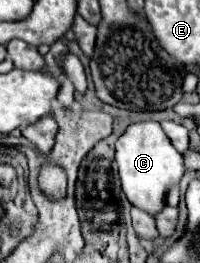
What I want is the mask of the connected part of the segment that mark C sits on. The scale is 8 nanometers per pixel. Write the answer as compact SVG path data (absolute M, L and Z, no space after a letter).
M159 122L131 124L115 144L115 162L119 166L119 178L127 200L155 216L165 206L167 190L183 176L183 156L167 142Z

